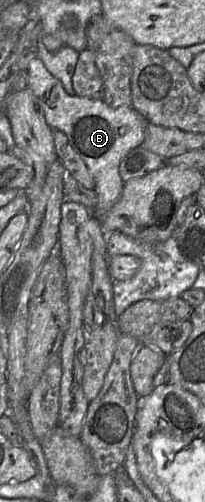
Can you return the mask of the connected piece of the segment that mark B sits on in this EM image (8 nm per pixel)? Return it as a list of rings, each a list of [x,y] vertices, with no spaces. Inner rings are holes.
[[[39,57],[29,63],[27,88],[40,102],[47,124],[66,134],[93,174],[97,205],[92,213],[101,219],[101,215],[107,213],[122,195],[125,182],[119,173],[120,164],[130,151],[143,144],[148,120],[132,106],[112,108],[103,99],[69,95]]]

